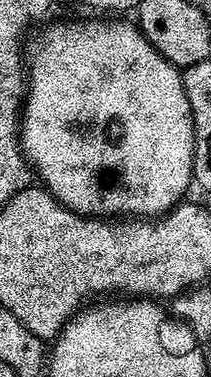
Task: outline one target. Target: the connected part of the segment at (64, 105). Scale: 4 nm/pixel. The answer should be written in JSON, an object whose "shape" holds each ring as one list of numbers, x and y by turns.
{"shape":[[92,17,96,19,88,19,85,23,52,23,49,22,43,28,44,32,37,37,36,40,29,42,26,47,26,94,24,97,24,105,20,116,20,150,24,152,25,159,28,160,31,170,34,172,35,178,50,192,55,199,63,207,68,207,75,211,77,215,85,217,159,217,167,215,177,203,185,198,184,195,188,191,188,186,193,186,192,162,194,161,194,121,190,113,190,101,186,101,186,89,182,85,181,68,176,67,170,61,166,61,166,57,162,57,162,53,158,53,158,49,154,49,154,45,150,45,150,41,146,41,146,37,140,31,139,26,135,22,129,21,124,17]]}

